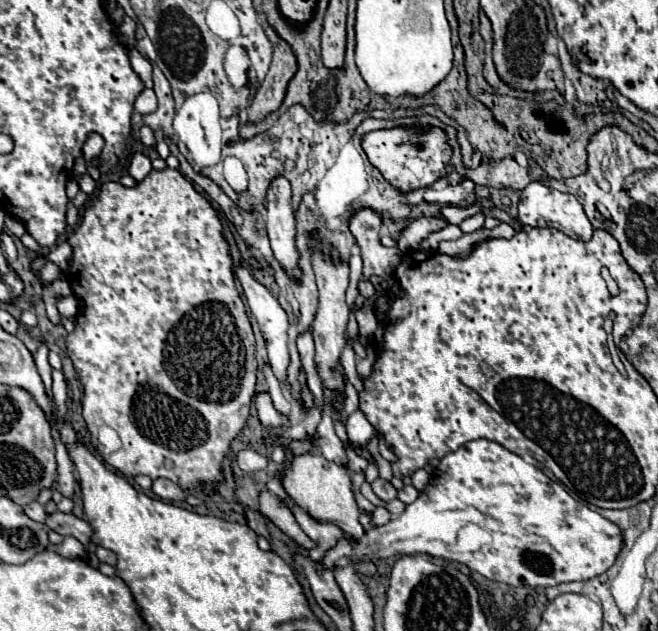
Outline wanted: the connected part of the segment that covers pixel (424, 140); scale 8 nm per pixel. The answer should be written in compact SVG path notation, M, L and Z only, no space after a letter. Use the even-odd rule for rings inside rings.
M394 126L388 130L374 130L364 134L362 138L362 148L370 160L370 164L374 168L380 170L380 174L386 178L388 184L392 184L396 190L400 192L408 192L408 190L424 190L430 188L448 168L450 158L452 158L452 146L448 144L448 134L438 128L438 126Z

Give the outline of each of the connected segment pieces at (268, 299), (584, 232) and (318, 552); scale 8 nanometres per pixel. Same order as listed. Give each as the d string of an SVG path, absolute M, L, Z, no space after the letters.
M234 266L234 274L244 288L250 312L256 318L260 332L266 340L268 362L272 364L272 370L278 376L278 380L284 382L286 366L290 363L289 350L286 346L286 342L288 342L286 330L289 328L288 316L286 316L284 308L280 306L278 298L264 284L254 280L254 276L250 274L248 268Z
M532 182L522 190L520 204L518 204L518 218L520 218L522 224L540 226L540 228L556 228L556 230L564 232L566 236L570 236L574 240L582 240L582 242L590 240L592 232L594 232L594 228L588 222L588 218L586 218L576 196L560 192L556 188L548 188L542 182Z
M286 498L286 502L290 504L290 508L292 508L292 512L294 512L294 516L296 516L296 520L298 520L298 524L302 526L302 530L312 538L312 540L316 540L318 542L318 546L314 548L314 550L310 550L308 552L308 556L310 556L310 560L320 560L322 556L324 556L324 552L326 550L330 550L340 538L346 538L346 534L338 528L338 526L332 526L332 524L320 524L320 522L314 522L304 510L300 510L298 506L294 506L292 504L292 500L288 500Z

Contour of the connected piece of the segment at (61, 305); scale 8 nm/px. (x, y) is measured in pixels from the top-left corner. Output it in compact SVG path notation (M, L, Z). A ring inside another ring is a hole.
M66 296L66 298L56 300L56 308L58 308L58 314L62 316L62 320L68 320L68 318L72 320L78 314L78 302L74 296Z

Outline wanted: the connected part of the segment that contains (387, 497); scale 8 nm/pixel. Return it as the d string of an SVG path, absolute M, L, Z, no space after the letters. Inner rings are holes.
M376 478L372 482L372 490L382 502L390 502L390 500L394 500L398 496L398 492L392 488L392 484L386 482L386 480L380 480L380 478Z

